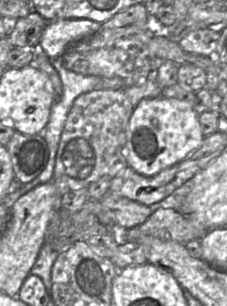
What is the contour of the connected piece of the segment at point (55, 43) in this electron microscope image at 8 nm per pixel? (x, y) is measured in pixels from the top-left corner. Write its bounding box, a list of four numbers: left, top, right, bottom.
[39,19,101,59]

